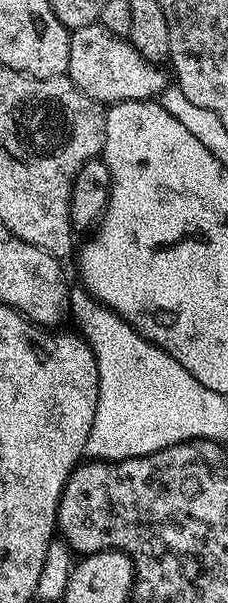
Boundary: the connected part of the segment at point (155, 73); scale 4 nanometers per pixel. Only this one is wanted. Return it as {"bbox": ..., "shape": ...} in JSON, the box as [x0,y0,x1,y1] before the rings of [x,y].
{"bbox":[66,26,168,104],"shape":[[[85,26],[73,31],[68,48],[66,74],[88,97],[99,104],[115,102],[145,102],[159,97],[168,87],[163,67],[149,62],[126,38],[108,32],[108,28]]]}

